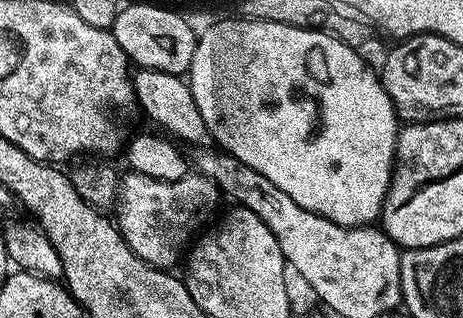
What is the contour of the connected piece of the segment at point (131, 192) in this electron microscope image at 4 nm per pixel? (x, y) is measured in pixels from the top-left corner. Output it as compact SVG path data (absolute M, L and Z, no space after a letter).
M127 171L122 174L113 213L127 246L145 263L170 270L175 267L171 265L178 261L180 264L193 238L212 220L211 212L218 207L219 200L221 194L216 185L194 171L172 181L149 179L149 175Z

